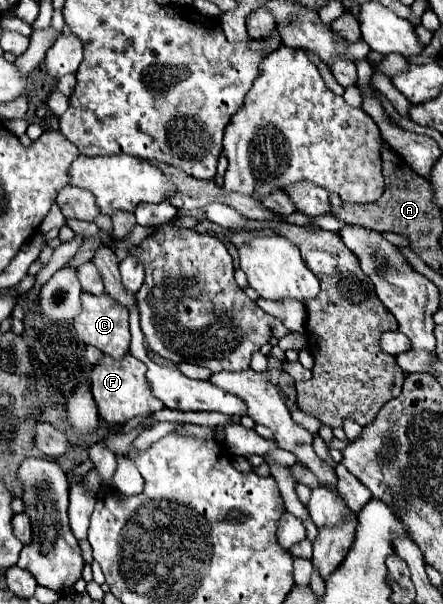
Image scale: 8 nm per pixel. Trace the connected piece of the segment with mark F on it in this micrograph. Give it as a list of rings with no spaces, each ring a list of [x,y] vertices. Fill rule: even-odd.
[[[126,354],[122,360],[112,360],[110,356],[102,356],[100,364],[96,364],[90,372],[92,394],[94,394],[98,414],[102,420],[106,420],[108,424],[124,424],[130,418],[144,416],[144,414],[150,414],[150,412],[164,408],[162,402],[158,402],[152,396],[144,374],[146,374],[146,364],[140,362],[138,358],[134,358],[132,354]],[[128,400],[132,404],[128,404]]]

